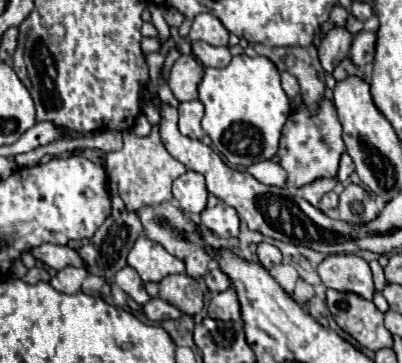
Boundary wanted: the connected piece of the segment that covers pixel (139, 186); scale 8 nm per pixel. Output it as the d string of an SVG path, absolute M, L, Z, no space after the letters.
M152 125L150 135L136 137L132 131L124 131L124 147L120 151L106 153L104 169L108 177L118 183L120 197L126 211L138 211L144 205L160 205L172 199L172 181L186 173L186 167L176 161L160 141L160 127Z

